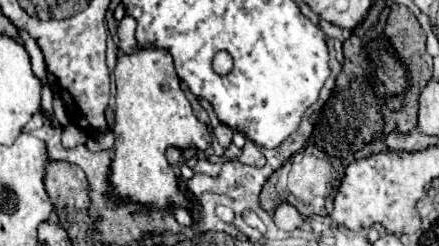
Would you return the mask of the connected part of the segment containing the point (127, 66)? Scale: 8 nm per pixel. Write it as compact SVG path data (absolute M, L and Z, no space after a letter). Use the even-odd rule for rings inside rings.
M138 48L134 54L118 54L116 68L114 68L114 80L116 80L116 108L114 108L114 136L116 136L116 156L112 162L112 190L120 198L128 198L132 202L142 204L154 204L162 210L166 210L170 204L178 204L186 208L186 194L180 190L178 180L172 172L172 166L166 160L166 148L174 146L178 150L186 150L190 146L198 150L206 150L212 144L212 136L208 134L206 124L202 124L184 96L180 88L180 80L176 76L172 56L164 48Z

